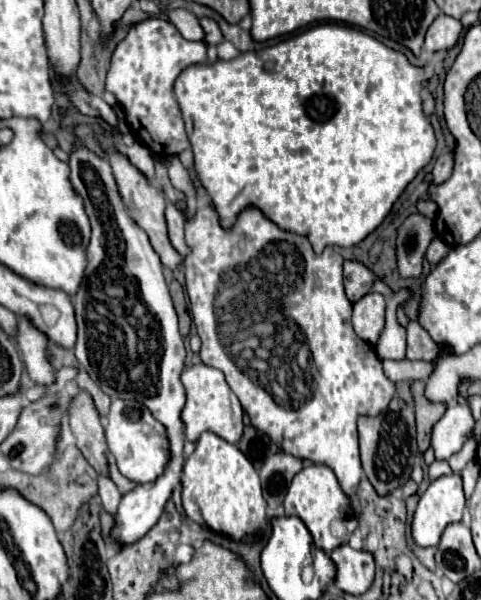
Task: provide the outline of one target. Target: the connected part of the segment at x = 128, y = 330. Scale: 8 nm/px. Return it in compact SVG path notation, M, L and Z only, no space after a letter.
M77 137L73 151L69 155L69 169L71 169L71 185L83 197L85 213L91 221L91 239L87 245L87 269L81 281L81 287L75 295L71 295L71 303L77 315L77 343L75 343L75 357L79 365L89 373L89 377L107 393L111 399L135 399L153 413L157 421L161 421L167 429L171 457L169 463L153 483L137 485L133 491L125 493L119 509L117 509L117 523L113 529L113 539L121 541L123 545L135 543L143 537L163 515L167 501L171 499L173 489L181 483L183 477L183 441L185 441L185 423L181 419L181 411L185 407L185 387L181 383L181 373L185 369L185 345L183 337L177 329L177 313L173 309L173 301L169 295L169 287L163 277L163 265L159 255L155 255L147 233L131 219L127 205L123 203L111 165L107 159L97 157L89 151Z

